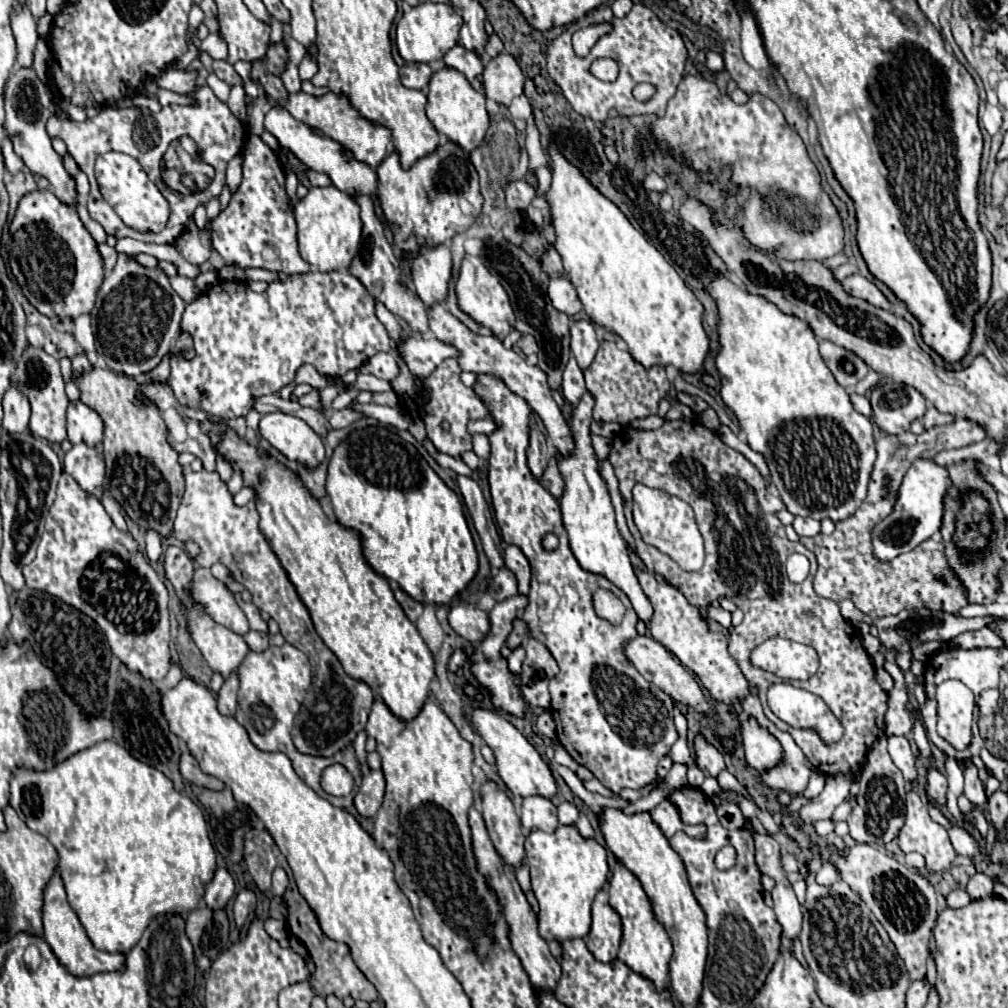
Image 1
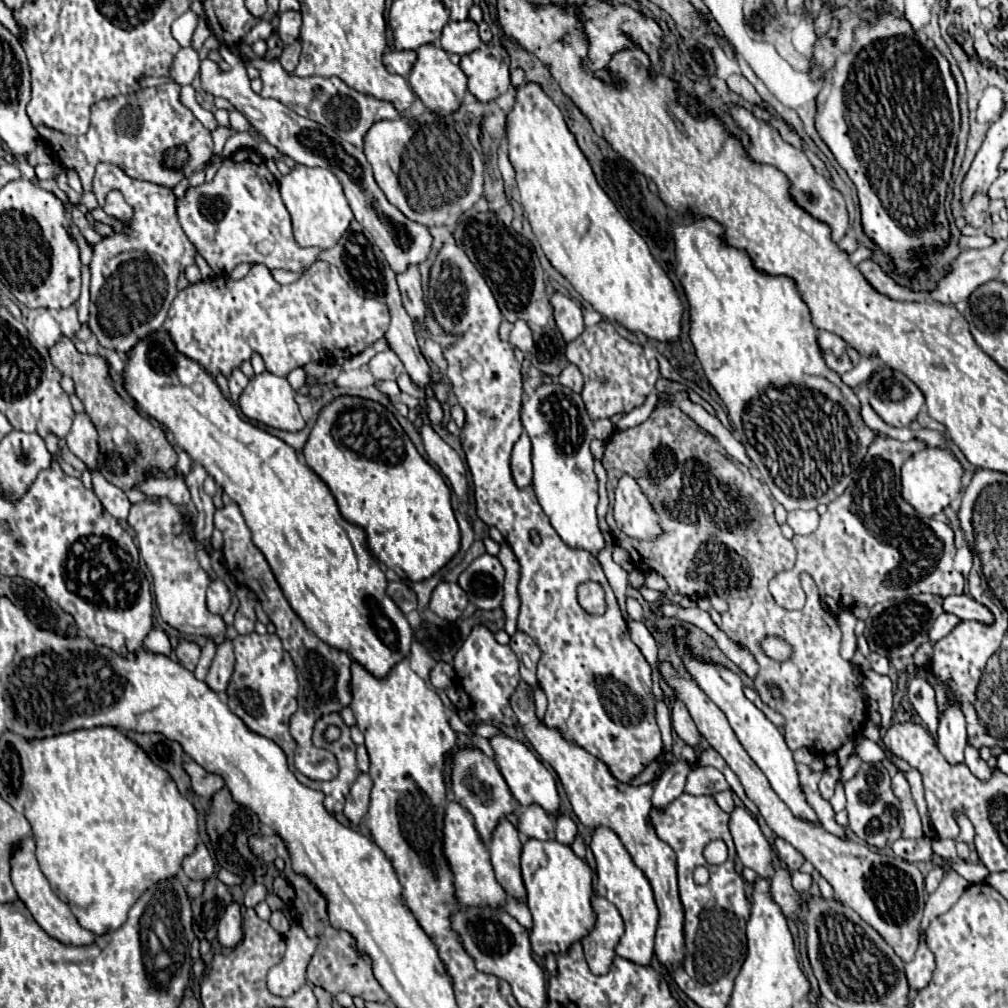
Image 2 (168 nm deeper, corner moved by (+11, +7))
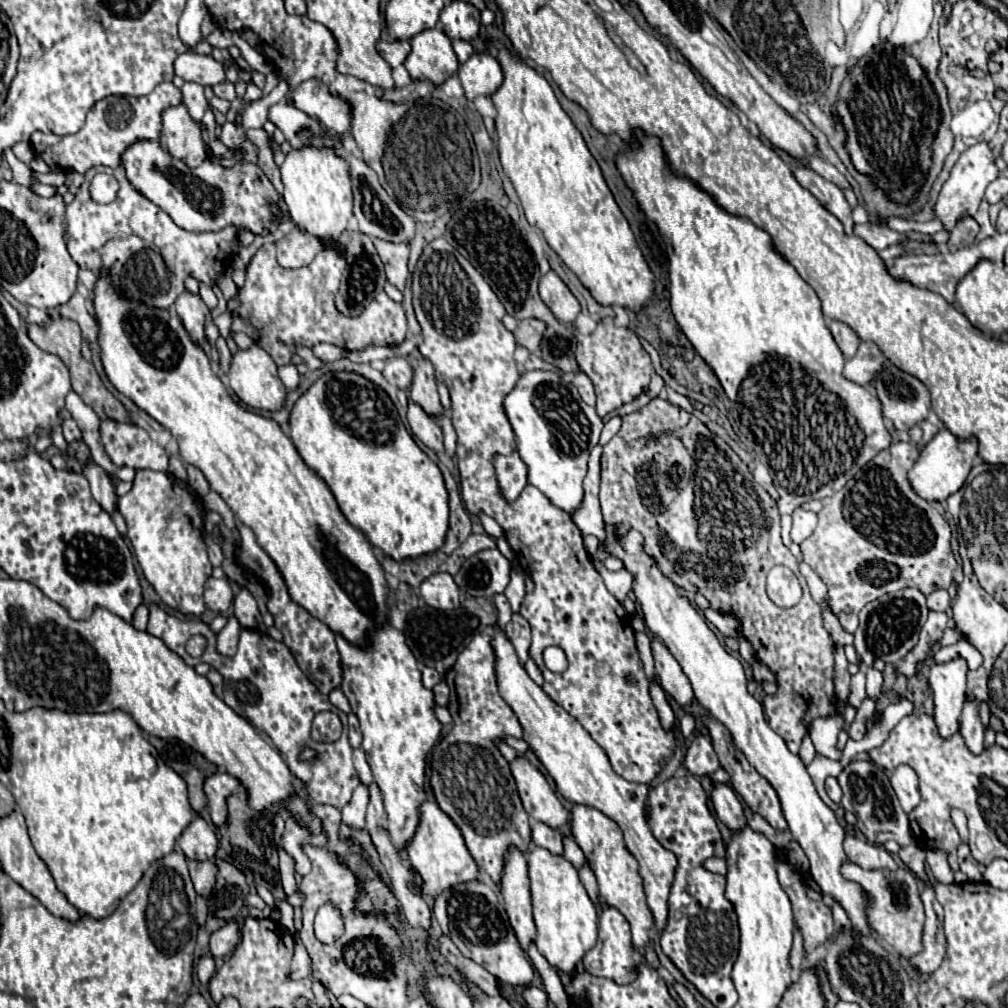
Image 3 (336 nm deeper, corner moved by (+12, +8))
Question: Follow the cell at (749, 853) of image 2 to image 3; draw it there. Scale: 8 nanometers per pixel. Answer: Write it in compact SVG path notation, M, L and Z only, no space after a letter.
M712 784L710 800L714 804L716 816L720 816L718 820L722 820L730 830L738 830L738 826L742 826L742 822L746 822L744 806L740 804L740 800L730 784Z

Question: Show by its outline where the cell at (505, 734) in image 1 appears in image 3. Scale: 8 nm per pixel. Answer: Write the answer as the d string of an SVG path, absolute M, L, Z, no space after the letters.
M516 758L510 768L516 778L518 794L528 816L536 822L548 824L550 828L564 826L568 822L570 812L560 804L546 778L526 758Z

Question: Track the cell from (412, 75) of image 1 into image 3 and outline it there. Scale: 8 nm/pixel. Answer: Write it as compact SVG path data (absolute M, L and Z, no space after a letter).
M380 40L376 44L376 50L392 68L396 68L396 66L402 66L406 56L410 54L410 42L406 42L406 40L396 40L396 42Z

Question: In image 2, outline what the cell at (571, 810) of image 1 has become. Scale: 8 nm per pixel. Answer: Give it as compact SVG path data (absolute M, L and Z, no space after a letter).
M559 813L557 819L555 819L555 823L557 823L557 825L555 825L555 835L557 835L559 843L571 845L571 843L573 843L573 837L575 837L575 833L577 833L575 821L573 821L567 813Z

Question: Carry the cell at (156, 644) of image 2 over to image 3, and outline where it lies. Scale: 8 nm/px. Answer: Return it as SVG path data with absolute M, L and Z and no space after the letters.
M140 604L134 612L134 618L132 618L132 624L138 628L138 630L144 630L146 628L146 622L148 622L148 606L146 604Z

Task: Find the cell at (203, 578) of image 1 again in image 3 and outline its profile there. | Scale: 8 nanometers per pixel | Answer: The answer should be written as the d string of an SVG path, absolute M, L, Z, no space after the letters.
M208 578L206 580L206 586L204 586L204 602L210 610L218 612L218 614L224 614L230 610L232 606L232 588L228 584L226 578L222 580L216 580L216 578Z

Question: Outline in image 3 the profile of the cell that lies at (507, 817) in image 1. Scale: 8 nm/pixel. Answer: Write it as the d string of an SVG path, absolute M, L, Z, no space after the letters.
M510 848L506 856L506 866L502 876L502 898L506 902L506 912L516 932L518 944L526 952L528 946L536 940L536 926L532 920L530 880L528 880L526 858L516 848Z

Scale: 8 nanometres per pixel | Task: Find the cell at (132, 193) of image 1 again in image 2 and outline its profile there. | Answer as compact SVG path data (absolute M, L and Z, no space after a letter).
M97 163L93 179L97 201L105 203L107 193L113 189L121 191L125 201L133 207L133 229L129 235L113 233L93 249L89 329L101 347L129 355L139 341L147 339L163 325L169 305L177 295L177 277L194 264L193 255L197 251L179 225L175 195L169 189L131 179L113 163Z

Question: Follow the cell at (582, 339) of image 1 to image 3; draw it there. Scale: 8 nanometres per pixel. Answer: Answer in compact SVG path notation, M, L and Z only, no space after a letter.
M550 270L540 278L540 298L546 302L546 306L554 312L554 316L564 322L570 324L576 320L578 312L580 312L580 302L576 300L576 296L568 290L568 286L560 280L560 276Z

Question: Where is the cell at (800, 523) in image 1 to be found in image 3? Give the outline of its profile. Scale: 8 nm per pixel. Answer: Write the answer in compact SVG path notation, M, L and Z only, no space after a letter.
M794 510L792 518L794 518L794 524L792 524L790 538L792 538L792 542L802 544L802 540L806 540L814 532L818 518L814 512L806 512L806 510Z

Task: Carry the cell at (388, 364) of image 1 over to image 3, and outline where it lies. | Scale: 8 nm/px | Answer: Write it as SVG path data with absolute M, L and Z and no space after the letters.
M390 358L390 360L386 360L386 366L384 366L382 374L386 376L386 380L392 386L396 386L400 390L410 390L410 386L412 386L414 370L412 370L412 364L406 358Z

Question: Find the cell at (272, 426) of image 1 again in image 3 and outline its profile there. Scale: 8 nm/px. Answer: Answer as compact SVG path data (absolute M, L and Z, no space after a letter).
M256 342L248 350L240 350L232 354L230 370L228 370L228 384L236 392L236 396L246 402L252 408L262 408L262 410L280 410L282 402L286 398L286 388L278 378L276 364L268 352L264 352Z

